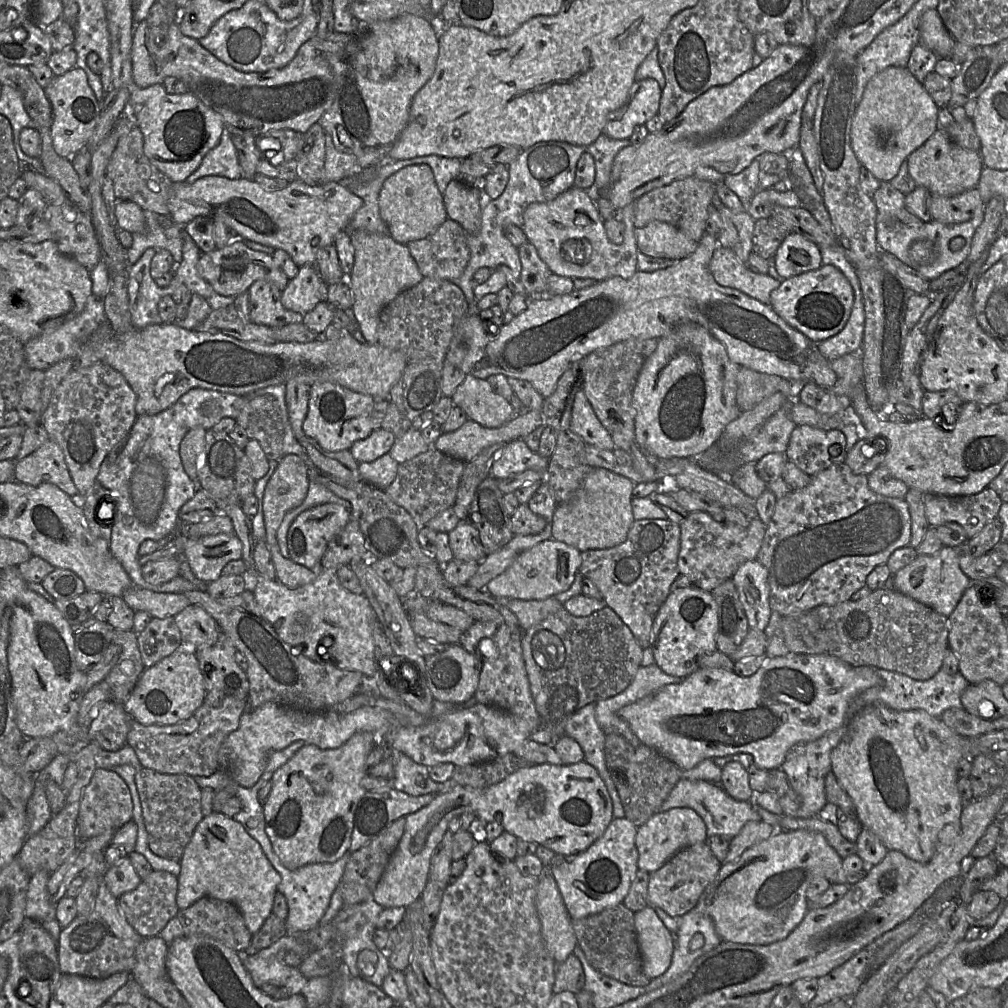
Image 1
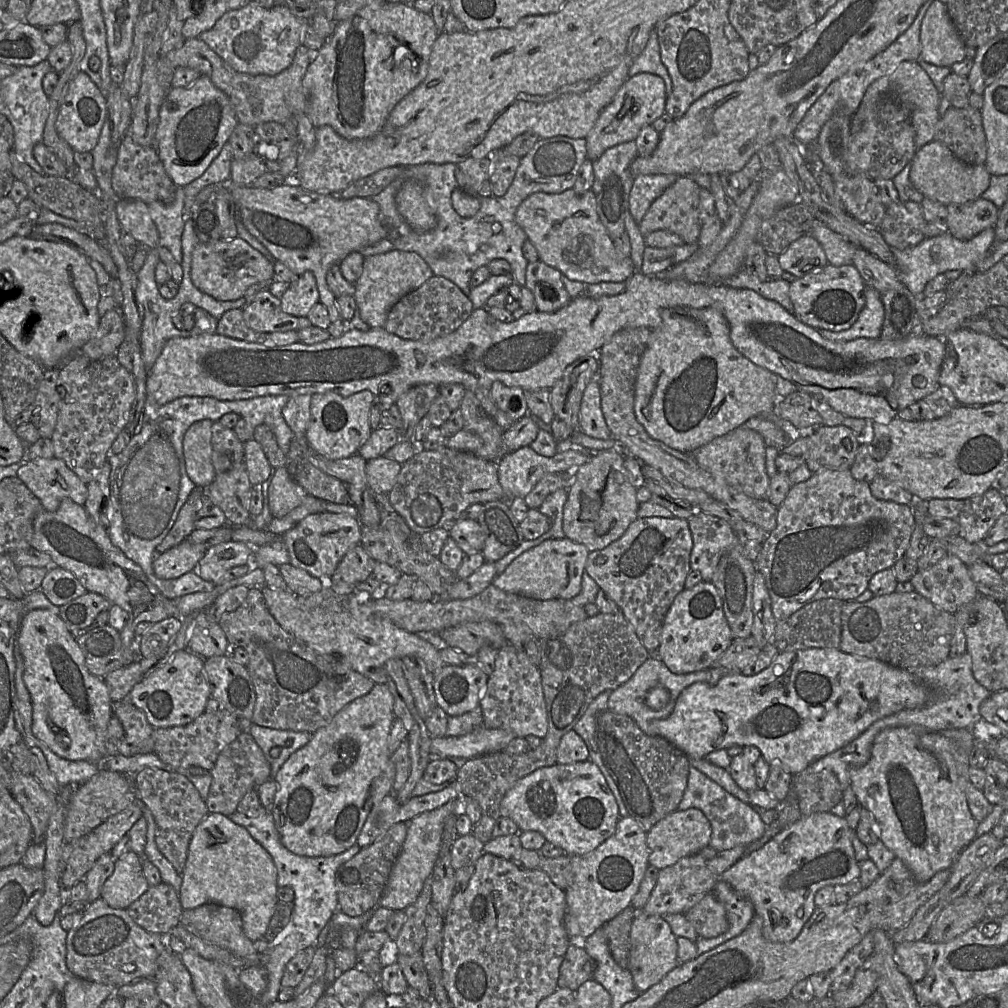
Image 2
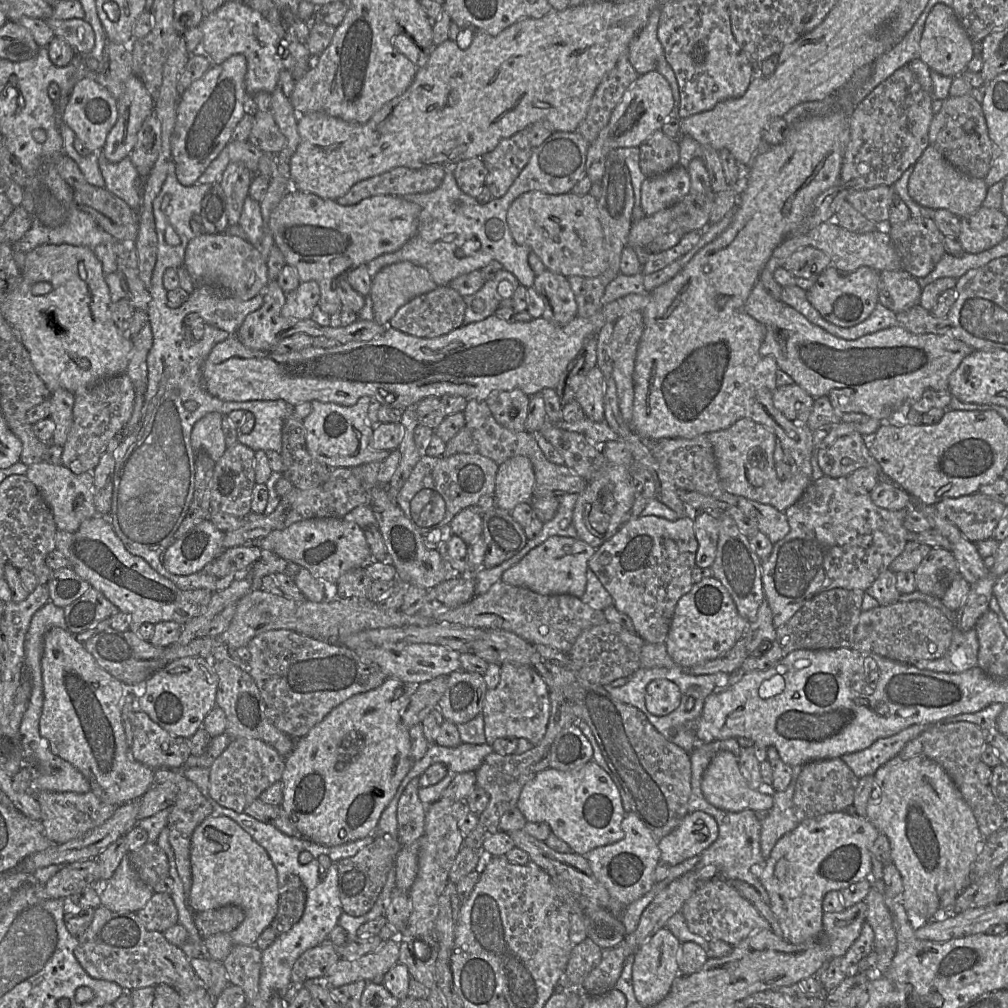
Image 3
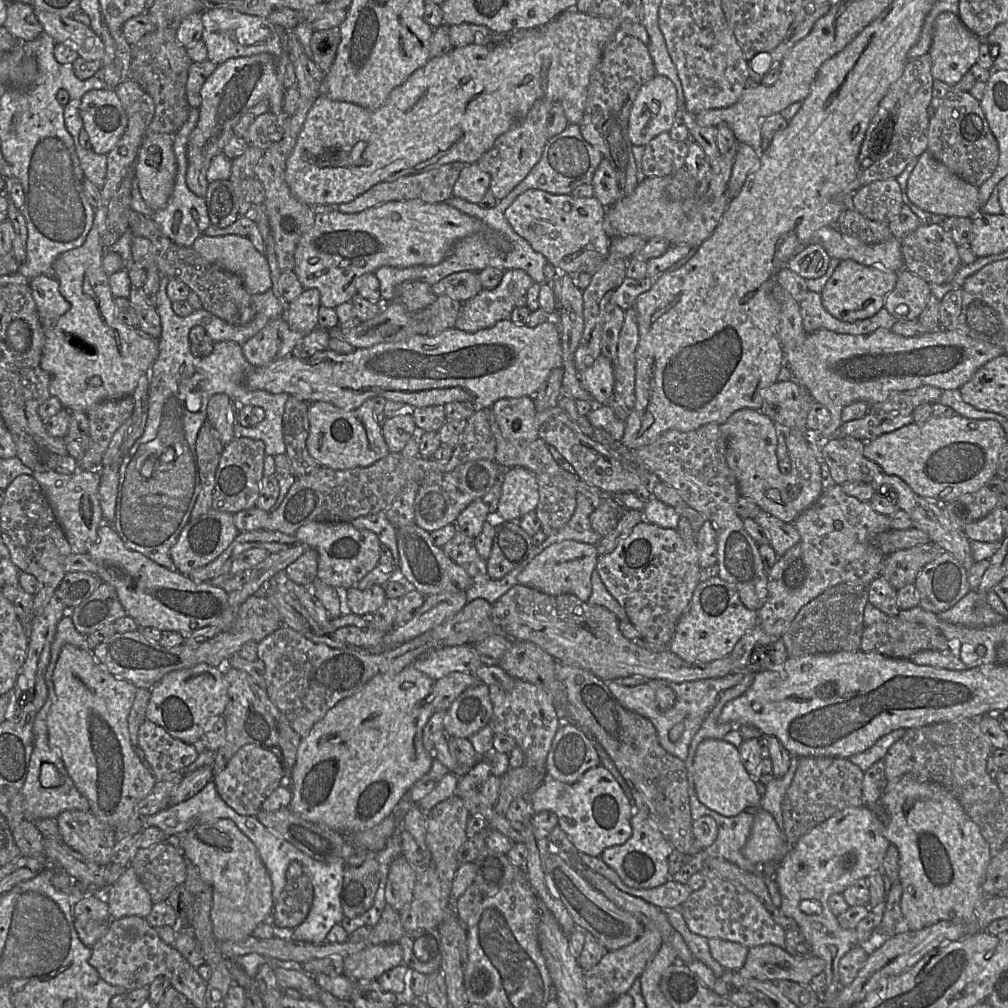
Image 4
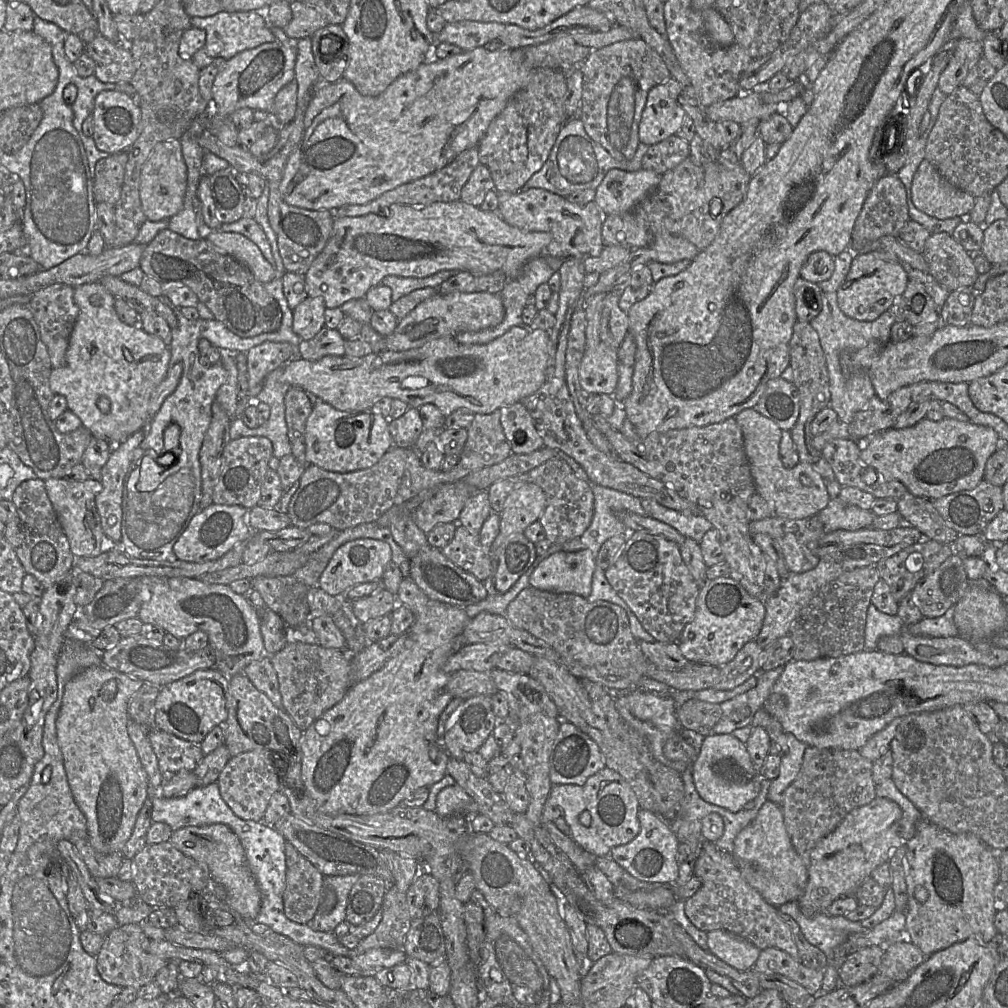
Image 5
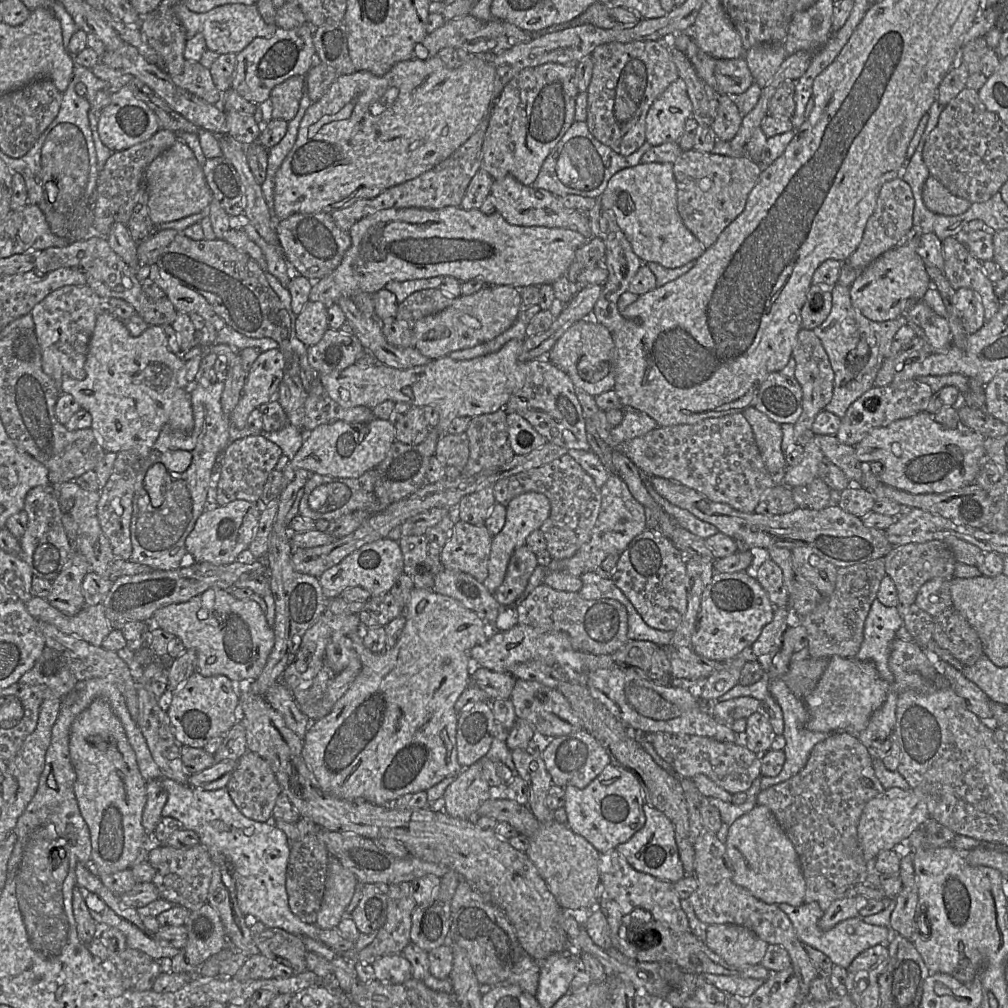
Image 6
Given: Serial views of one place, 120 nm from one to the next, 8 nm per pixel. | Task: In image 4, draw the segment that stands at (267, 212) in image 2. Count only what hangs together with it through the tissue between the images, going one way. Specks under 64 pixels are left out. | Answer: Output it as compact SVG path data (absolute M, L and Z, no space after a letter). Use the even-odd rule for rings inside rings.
M390 201L352 214L330 206L313 208L316 209L315 222L297 244L293 271L304 289L318 289L321 305L327 308L335 309L350 302L357 294L356 282L361 275L374 273L382 266L437 265L459 240L475 233L484 233L502 252L511 250L511 243L506 238L487 232L479 219L447 203Z

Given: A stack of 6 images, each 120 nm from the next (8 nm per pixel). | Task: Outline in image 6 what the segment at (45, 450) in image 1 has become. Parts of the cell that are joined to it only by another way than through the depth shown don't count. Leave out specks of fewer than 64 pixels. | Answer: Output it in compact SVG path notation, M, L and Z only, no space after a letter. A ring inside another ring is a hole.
M68 481L59 484L53 484L58 500L68 500L73 498L75 503L70 511L63 512L62 522L66 530L68 538L72 544L72 548L82 554L90 564L91 571L102 576L104 568L109 567L115 555L109 539L101 529L98 519L98 501L100 499L100 491L88 491L83 489L75 481Z

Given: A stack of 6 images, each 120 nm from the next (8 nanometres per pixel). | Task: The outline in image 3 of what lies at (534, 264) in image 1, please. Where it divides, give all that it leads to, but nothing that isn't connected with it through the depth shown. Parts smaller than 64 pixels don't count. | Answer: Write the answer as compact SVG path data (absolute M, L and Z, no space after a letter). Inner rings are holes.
M546 269L535 277L532 287L544 301L543 318L564 326L577 316L576 295L567 277Z

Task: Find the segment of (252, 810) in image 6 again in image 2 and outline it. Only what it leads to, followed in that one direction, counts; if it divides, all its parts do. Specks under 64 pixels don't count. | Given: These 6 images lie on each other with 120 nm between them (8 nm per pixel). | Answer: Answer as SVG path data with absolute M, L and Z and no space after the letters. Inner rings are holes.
M249 731L241 732L236 740L220 753L210 773L212 784L206 799L207 808L210 813L226 816L237 811L237 806L246 793L257 790L258 786L272 779L270 764Z

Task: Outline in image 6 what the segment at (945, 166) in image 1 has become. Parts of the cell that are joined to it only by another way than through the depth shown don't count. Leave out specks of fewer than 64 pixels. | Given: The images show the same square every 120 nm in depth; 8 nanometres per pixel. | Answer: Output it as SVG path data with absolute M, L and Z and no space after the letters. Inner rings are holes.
M932 175L924 184L922 199L931 212L945 216L963 214L972 204L970 201L951 193Z

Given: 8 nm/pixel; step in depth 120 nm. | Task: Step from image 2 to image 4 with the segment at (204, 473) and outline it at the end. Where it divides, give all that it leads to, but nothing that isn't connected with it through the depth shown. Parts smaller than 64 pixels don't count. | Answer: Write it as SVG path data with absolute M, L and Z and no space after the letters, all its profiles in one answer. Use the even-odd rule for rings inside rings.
M217 393L210 398L206 421L216 430L225 446L235 439L234 402L228 395Z

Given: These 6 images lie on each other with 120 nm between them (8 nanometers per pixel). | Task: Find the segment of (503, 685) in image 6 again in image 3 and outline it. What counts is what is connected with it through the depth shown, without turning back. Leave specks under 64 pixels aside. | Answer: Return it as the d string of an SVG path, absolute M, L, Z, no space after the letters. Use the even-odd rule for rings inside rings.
M440 675L412 689L409 703L401 717L402 723L407 728L421 723L432 709L438 707L439 700L446 689L447 676Z

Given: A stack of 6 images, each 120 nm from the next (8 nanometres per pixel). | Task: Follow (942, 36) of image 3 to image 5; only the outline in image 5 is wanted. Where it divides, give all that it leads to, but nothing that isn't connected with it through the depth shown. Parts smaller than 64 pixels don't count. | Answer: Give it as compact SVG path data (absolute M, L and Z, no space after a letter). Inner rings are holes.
M958 39L949 62L941 73L938 88L946 95L951 94L966 77L969 69L983 56L982 43L969 39Z

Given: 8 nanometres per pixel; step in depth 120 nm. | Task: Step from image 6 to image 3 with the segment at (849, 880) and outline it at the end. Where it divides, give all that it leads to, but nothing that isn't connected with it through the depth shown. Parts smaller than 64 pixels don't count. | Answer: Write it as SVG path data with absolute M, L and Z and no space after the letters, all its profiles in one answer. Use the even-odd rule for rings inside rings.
M841 757L813 760L802 765L793 796L793 809L798 822L847 809L853 812L852 805L859 780Z

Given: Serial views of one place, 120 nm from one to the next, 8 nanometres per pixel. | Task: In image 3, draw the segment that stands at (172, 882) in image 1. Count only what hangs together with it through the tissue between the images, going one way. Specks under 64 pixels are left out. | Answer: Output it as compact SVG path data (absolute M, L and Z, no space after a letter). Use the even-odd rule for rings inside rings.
M153 893L146 905L136 912L147 930L163 933L178 924L178 911L170 894Z

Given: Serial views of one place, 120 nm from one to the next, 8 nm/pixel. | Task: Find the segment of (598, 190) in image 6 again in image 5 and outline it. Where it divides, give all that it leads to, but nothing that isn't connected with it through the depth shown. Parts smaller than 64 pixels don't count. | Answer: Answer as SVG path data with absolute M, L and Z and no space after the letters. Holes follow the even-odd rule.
M578 118L569 119L561 128L557 139L542 168L534 173L521 190L541 188L562 197L581 190L596 190L611 169L634 172L642 168L642 158L649 146L639 143L635 155L629 161L617 161L600 144L592 140Z

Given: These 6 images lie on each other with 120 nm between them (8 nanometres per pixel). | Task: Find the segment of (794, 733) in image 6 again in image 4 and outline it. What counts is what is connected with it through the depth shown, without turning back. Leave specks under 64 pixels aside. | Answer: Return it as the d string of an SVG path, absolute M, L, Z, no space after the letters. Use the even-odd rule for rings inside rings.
M792 756L790 768L786 774L767 784L766 793L760 803L760 808L768 811L774 817L782 831L784 831L782 802L799 767L799 759L800 757Z

